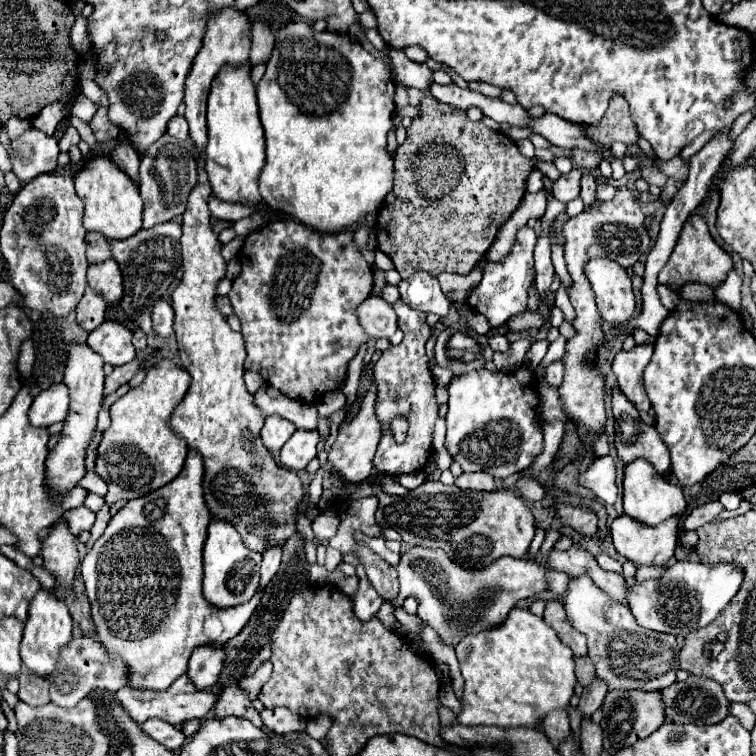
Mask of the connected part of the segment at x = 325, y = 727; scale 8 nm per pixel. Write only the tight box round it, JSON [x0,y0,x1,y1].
[306,714,332,740]

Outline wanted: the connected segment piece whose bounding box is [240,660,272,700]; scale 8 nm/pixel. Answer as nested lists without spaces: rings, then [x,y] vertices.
[[[270,660],[265,661],[261,667],[250,677],[244,677],[240,681],[240,687],[247,692],[250,700],[255,700],[262,686],[270,679],[272,664]]]

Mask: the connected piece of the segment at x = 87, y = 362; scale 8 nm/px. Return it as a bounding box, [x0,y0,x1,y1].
[46,342,104,492]

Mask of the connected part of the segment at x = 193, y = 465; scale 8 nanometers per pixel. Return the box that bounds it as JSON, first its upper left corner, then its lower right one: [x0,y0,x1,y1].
[82,448,262,690]

